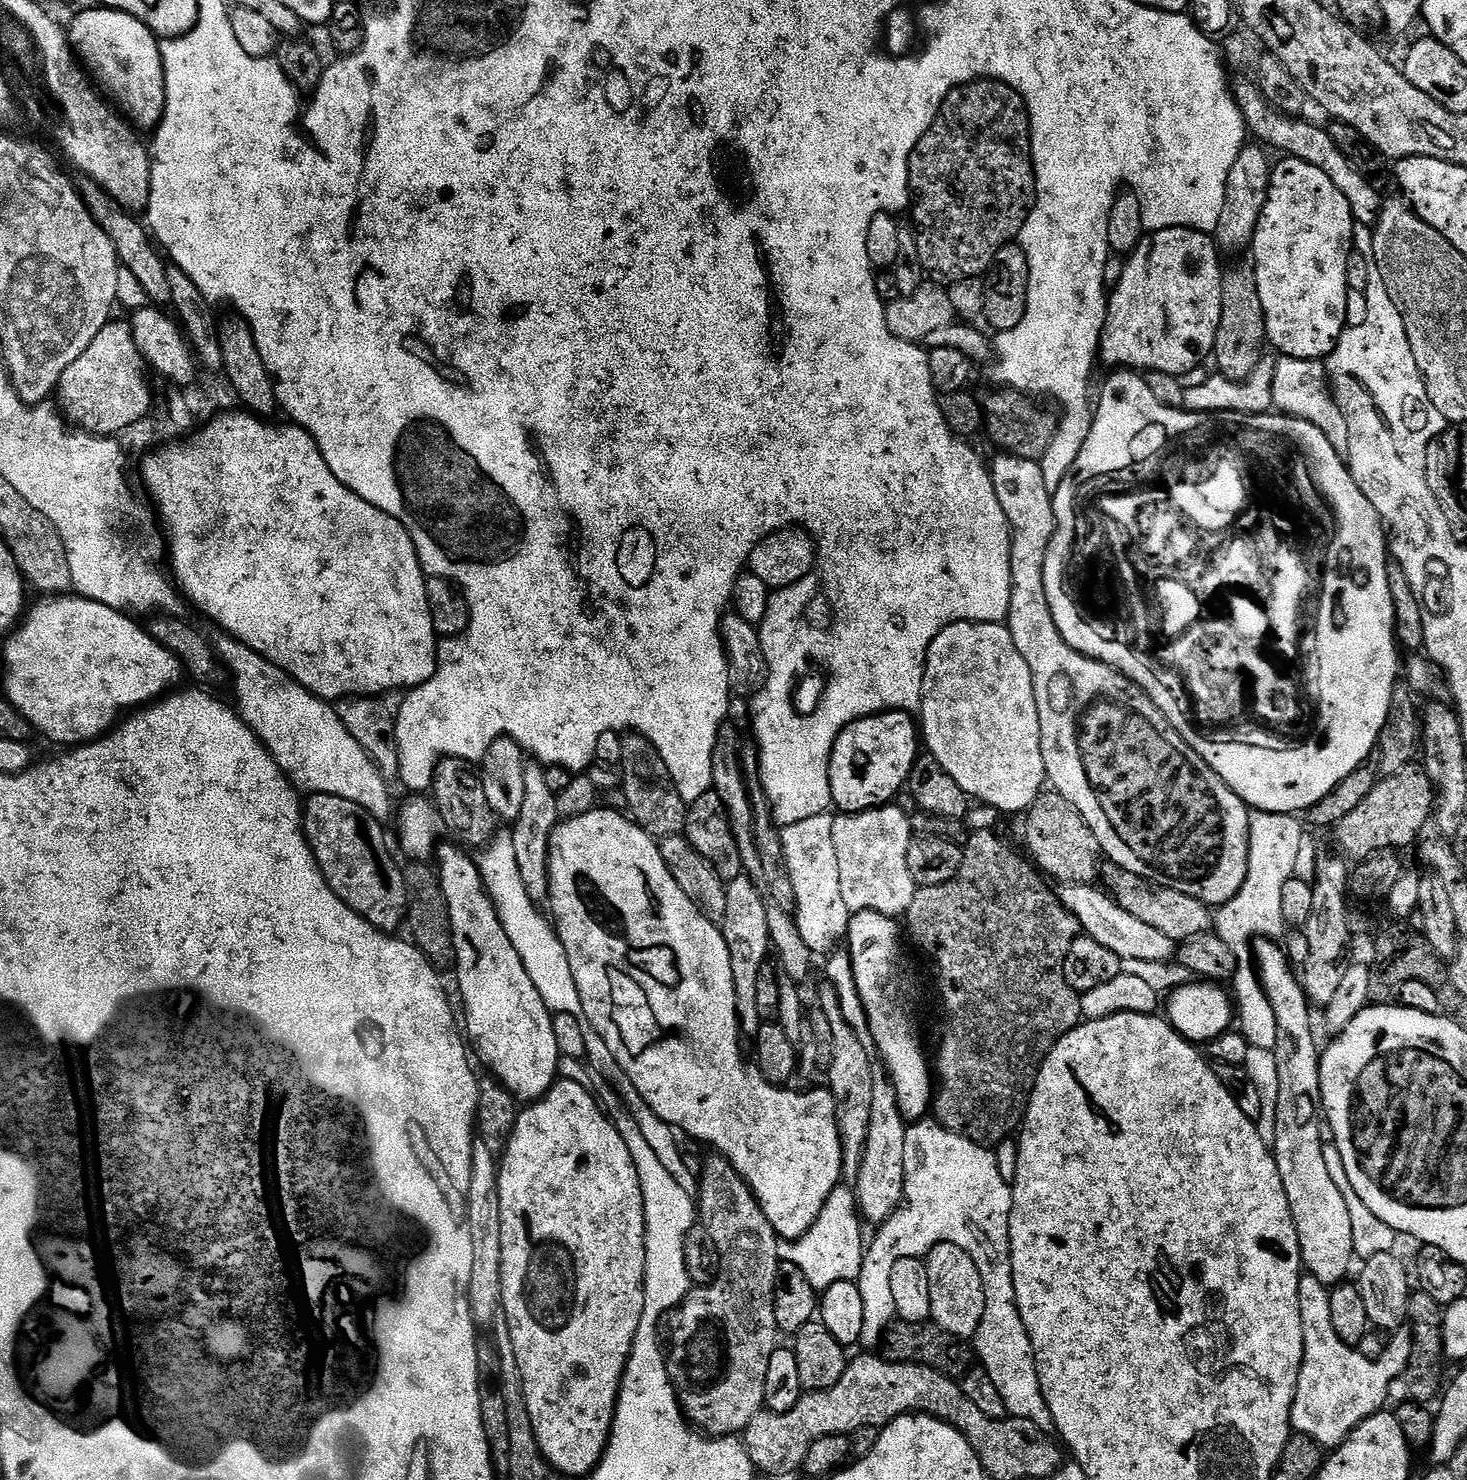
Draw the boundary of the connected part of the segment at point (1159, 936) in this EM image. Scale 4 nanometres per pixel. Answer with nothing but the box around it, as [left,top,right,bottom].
[1058,884,1177,962]

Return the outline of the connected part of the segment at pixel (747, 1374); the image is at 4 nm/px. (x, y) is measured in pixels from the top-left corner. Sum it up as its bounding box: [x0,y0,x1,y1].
[666,1158,782,1438]

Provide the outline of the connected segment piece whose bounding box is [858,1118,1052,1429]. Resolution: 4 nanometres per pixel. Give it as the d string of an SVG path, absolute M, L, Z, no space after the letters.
M925 1118L919 1122L908 1124L906 1134L906 1162L904 1163L904 1202L885 1224L879 1225L876 1237L871 1237L864 1254L864 1265L860 1271L860 1293L866 1306L866 1326L864 1340L876 1340L885 1335L893 1327L897 1319L894 1306L894 1294L890 1291L890 1274L894 1266L902 1258L919 1260L927 1257L932 1248L939 1244L962 1246L970 1258L974 1258L974 1266L978 1266L978 1274L982 1274L982 1282L986 1290L986 1314L982 1314L982 1322L974 1337L974 1356L979 1367L990 1374L990 1382L1002 1394L1002 1402L1006 1402L1008 1416L1018 1420L1029 1420L1034 1426L1047 1429L1052 1423L1050 1406L1046 1406L1046 1398L1042 1398L1042 1390L1038 1382L1036 1369L1036 1351L1030 1342L1030 1334L1022 1322L1022 1314L1018 1310L1018 1302L1014 1294L1014 1270L1012 1269L1012 1251L1010 1250L1010 1214L1012 1213L1012 1186L1002 1178L998 1170L996 1153L991 1147L976 1144L962 1134L954 1134L946 1130L935 1119Z

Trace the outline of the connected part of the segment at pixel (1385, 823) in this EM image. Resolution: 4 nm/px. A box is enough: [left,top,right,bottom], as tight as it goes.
[1340,766,1438,850]

